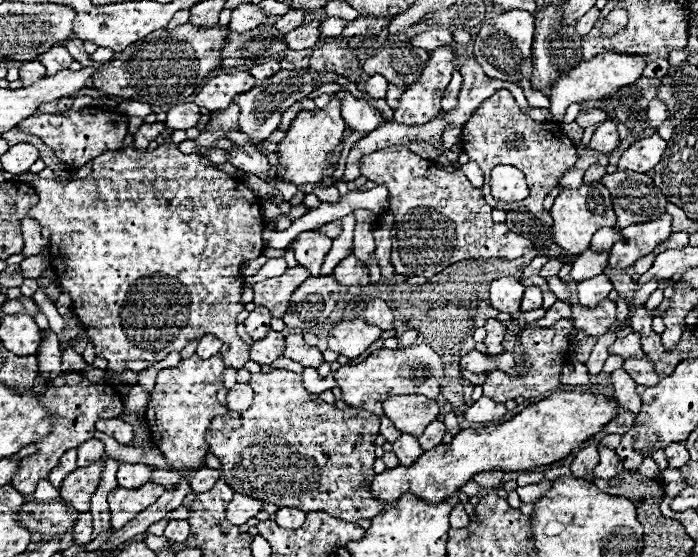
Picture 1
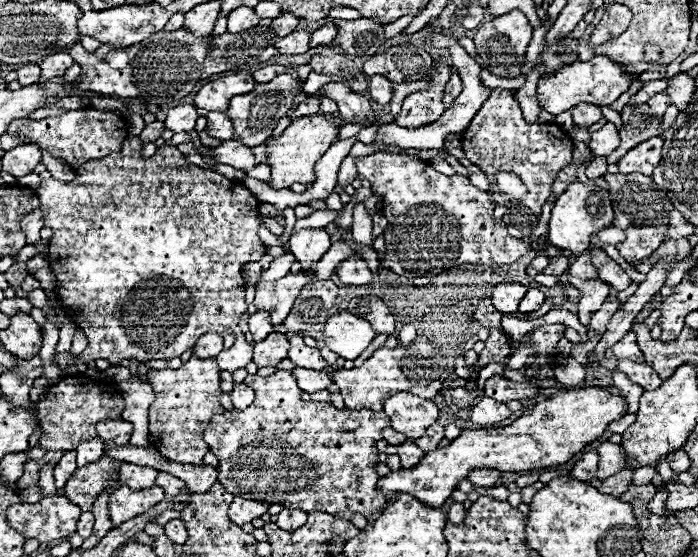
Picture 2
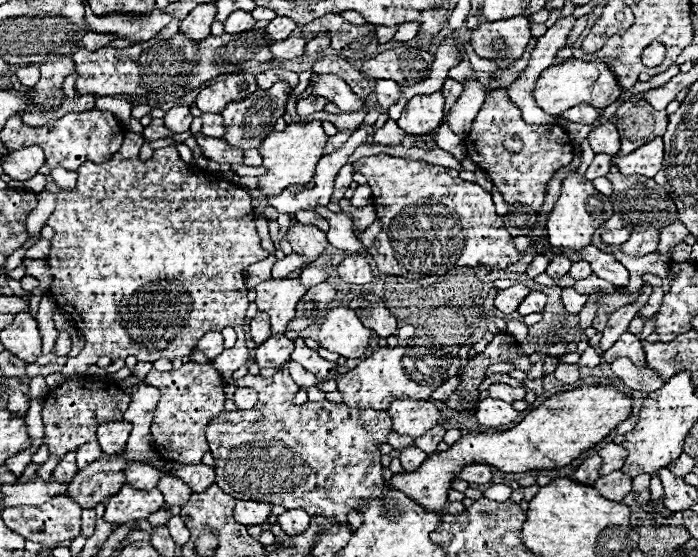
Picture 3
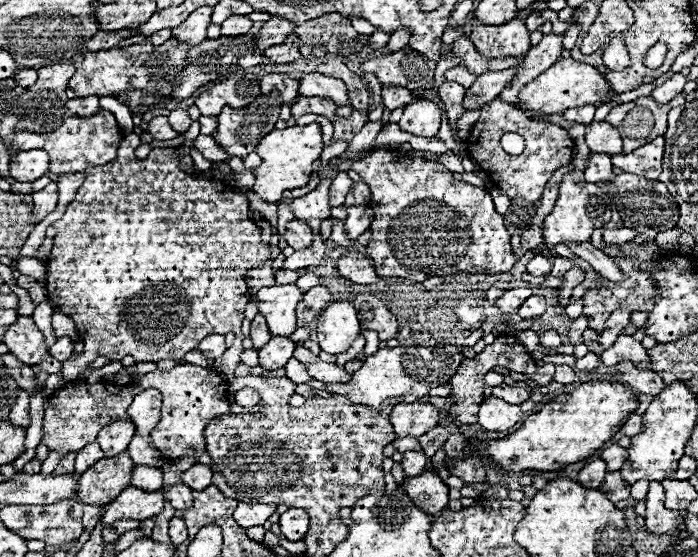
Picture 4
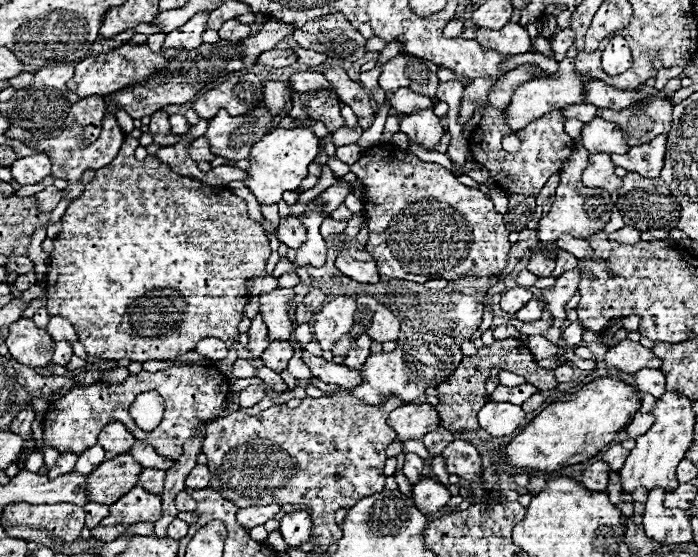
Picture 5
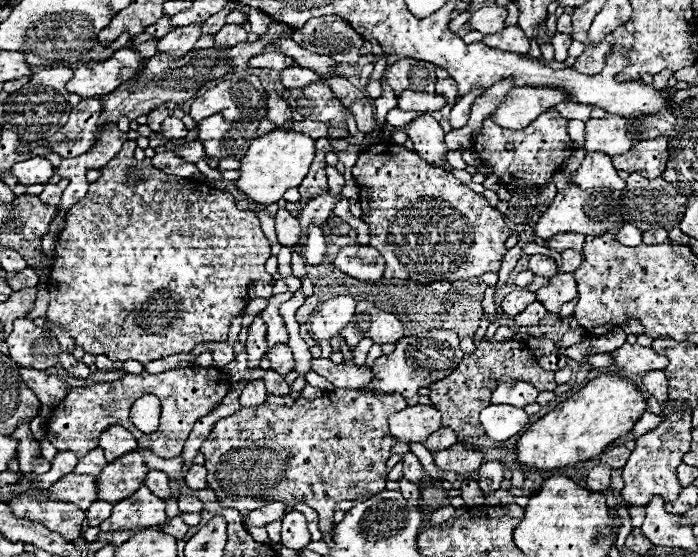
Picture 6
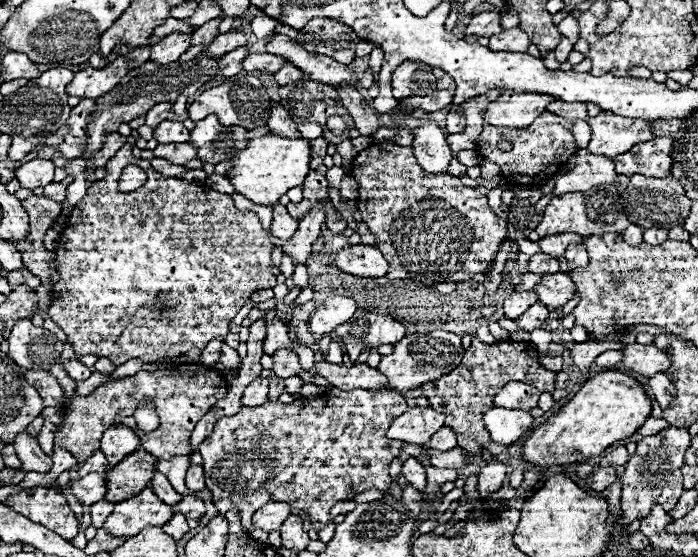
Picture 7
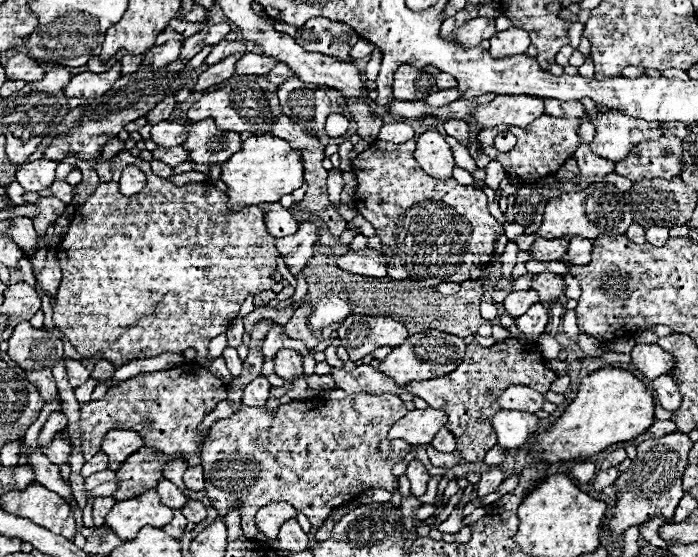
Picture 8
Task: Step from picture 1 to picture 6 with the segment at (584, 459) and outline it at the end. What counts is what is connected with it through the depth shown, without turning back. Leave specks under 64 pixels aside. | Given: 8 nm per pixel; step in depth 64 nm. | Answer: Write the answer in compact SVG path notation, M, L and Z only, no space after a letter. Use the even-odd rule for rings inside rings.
M598 464L588 472L588 480L586 482L588 482L588 488L592 492L602 492L602 490L610 488L610 478L612 478L612 468Z

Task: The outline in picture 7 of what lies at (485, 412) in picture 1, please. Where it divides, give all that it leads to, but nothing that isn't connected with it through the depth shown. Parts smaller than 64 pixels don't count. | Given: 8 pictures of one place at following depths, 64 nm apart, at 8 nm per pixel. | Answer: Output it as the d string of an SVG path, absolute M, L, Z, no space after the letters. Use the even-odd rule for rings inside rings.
M496 406L484 414L484 424L494 442L502 446L512 446L530 432L534 418L526 410L510 410Z

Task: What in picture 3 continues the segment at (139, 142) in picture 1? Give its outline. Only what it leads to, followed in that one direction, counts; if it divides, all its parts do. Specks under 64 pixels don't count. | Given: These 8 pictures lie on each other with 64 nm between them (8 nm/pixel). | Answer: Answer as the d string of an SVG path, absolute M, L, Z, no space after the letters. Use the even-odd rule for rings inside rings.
M154 118L142 132L142 136L150 142L150 140L160 140L160 138L168 138L172 136L172 132L164 126L164 120L162 118Z

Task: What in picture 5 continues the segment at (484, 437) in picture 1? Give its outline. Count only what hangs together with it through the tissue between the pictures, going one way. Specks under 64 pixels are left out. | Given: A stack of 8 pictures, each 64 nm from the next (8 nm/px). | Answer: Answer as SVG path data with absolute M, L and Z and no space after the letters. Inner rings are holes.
M594 378L576 394L568 394L544 408L516 436L516 440L506 444L506 460L516 468L536 468L544 472L586 462L596 456L606 444L610 444L616 434L626 428L628 422L632 422L640 406L642 398L630 384L614 378ZM420 480L414 484L412 488L412 498L414 498L414 504L418 506L418 510L426 516L442 510L448 500L450 500L450 492L446 486L442 486L440 482L436 480Z

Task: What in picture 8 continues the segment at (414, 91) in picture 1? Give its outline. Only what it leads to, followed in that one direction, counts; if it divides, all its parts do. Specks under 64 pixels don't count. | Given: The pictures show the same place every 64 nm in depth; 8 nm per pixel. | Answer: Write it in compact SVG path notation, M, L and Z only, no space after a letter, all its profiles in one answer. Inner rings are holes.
M436 128L420 134L414 156L426 174L432 174L434 178L452 178L456 162L450 146Z

